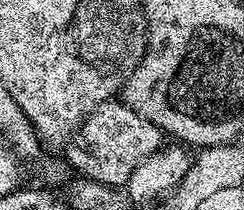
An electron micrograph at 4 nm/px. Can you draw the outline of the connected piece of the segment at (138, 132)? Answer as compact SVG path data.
M123 101L100 104L75 131L76 136L68 147L67 162L84 171L80 172L83 178L113 189L123 188L133 169L162 146L162 132L150 125L146 117L138 117L138 113L134 113L134 109L127 107Z

